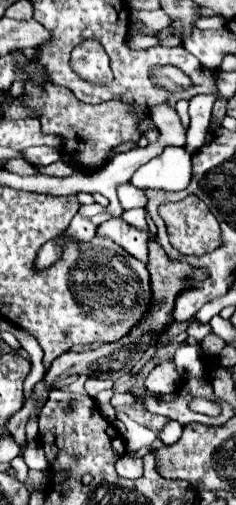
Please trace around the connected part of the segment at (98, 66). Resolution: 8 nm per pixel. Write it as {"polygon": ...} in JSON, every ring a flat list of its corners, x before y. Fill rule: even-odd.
{"polygon":[[84,40,72,50,72,70,93,84,106,84,113,80,113,73,108,64,108,54,96,40]]}

